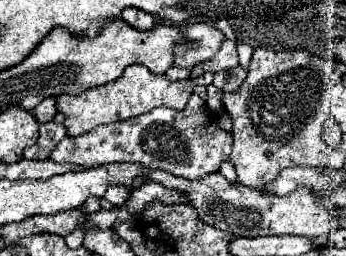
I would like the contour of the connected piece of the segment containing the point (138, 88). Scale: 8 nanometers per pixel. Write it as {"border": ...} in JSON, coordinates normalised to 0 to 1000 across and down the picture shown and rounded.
{"border":[[[370,258],[358,273],[358,289],[318,328],[301,336],[272,336],[266,352],[249,352],[225,375],[197,375],[179,367],[168,383],[168,430],[179,445],[191,445],[191,508],[197,531],[231,531],[260,516],[266,500],[289,492],[289,484],[318,484],[318,477],[341,477],[341,469],[370,469],[405,445],[434,438],[451,414],[486,414],[503,430],[526,430],[543,398],[543,383],[561,359],[561,336],[601,336],[613,328],[618,285],[598,281],[572,305],[543,305],[535,313],[486,313],[480,289],[434,289],[434,273],[422,273],[422,258]]]}

